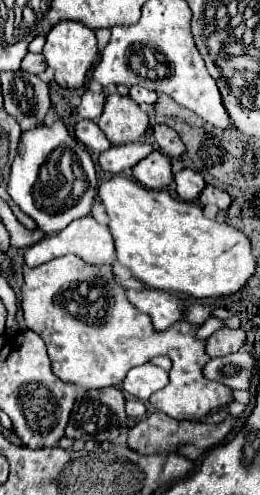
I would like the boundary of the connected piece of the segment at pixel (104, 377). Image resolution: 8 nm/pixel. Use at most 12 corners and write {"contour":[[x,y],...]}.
{"contour":[[24,265],[22,315],[58,379],[120,385],[168,355],[156,411],[196,421],[232,401],[180,319],[156,333],[112,265]]}

